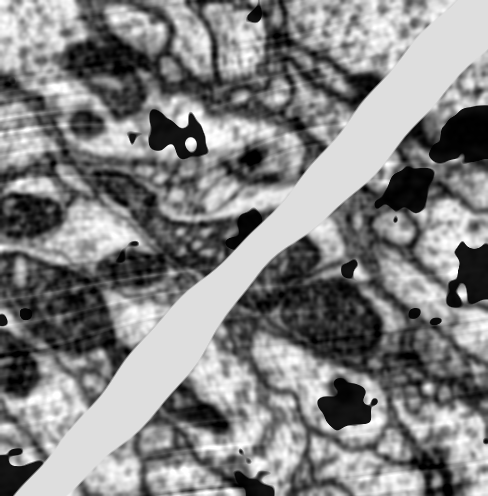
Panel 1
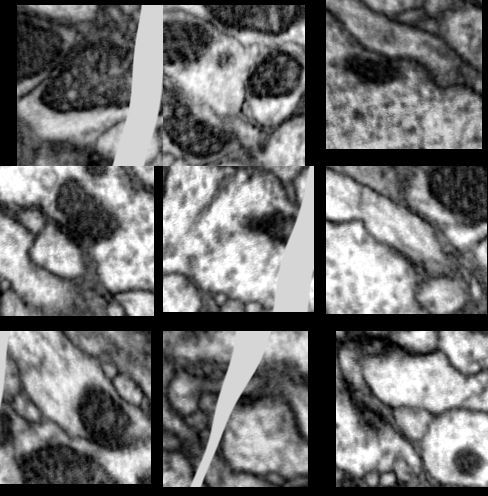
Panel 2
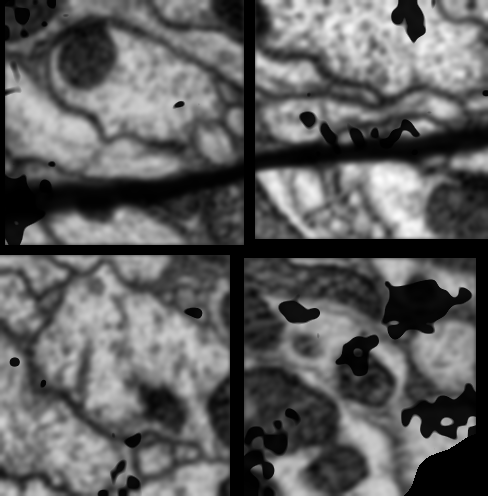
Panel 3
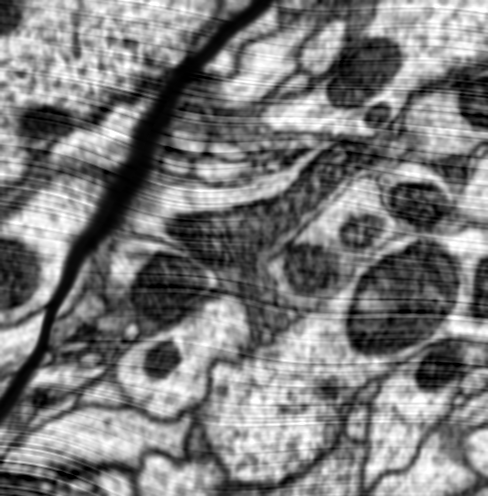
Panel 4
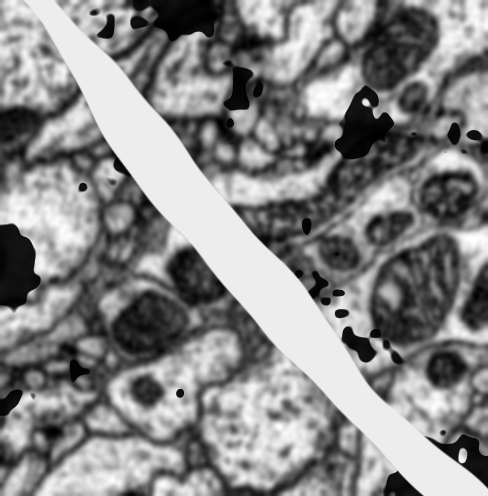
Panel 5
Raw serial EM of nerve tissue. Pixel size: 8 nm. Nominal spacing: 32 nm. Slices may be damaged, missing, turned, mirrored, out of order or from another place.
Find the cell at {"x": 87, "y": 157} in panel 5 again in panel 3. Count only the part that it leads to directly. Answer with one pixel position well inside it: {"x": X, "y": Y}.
{"x": 230, "y": 94}

